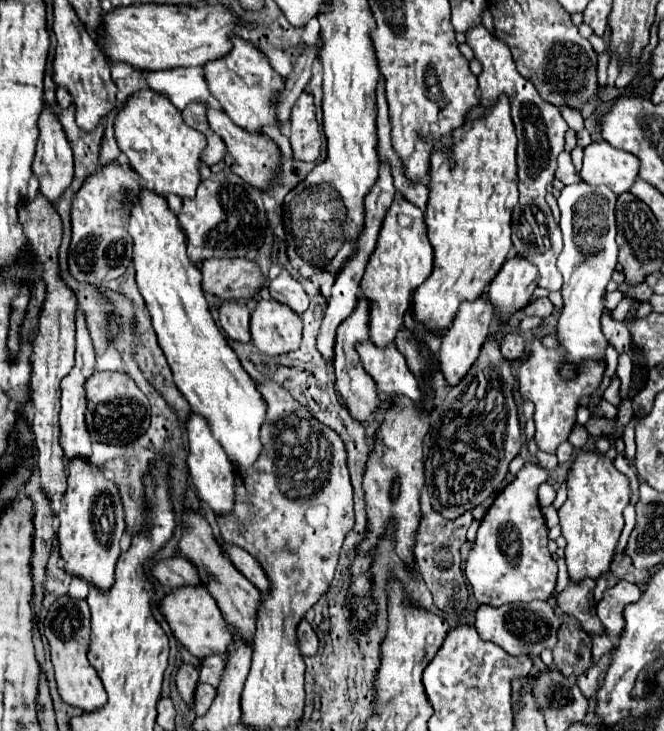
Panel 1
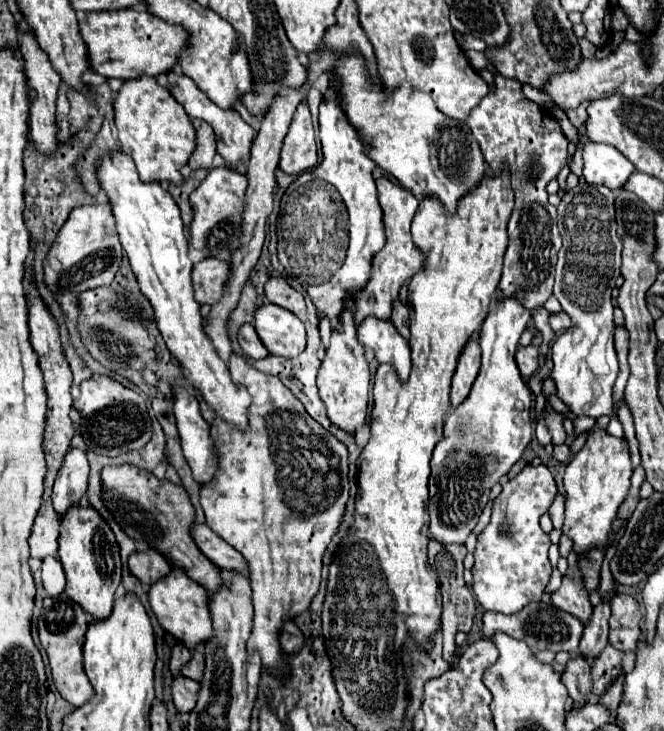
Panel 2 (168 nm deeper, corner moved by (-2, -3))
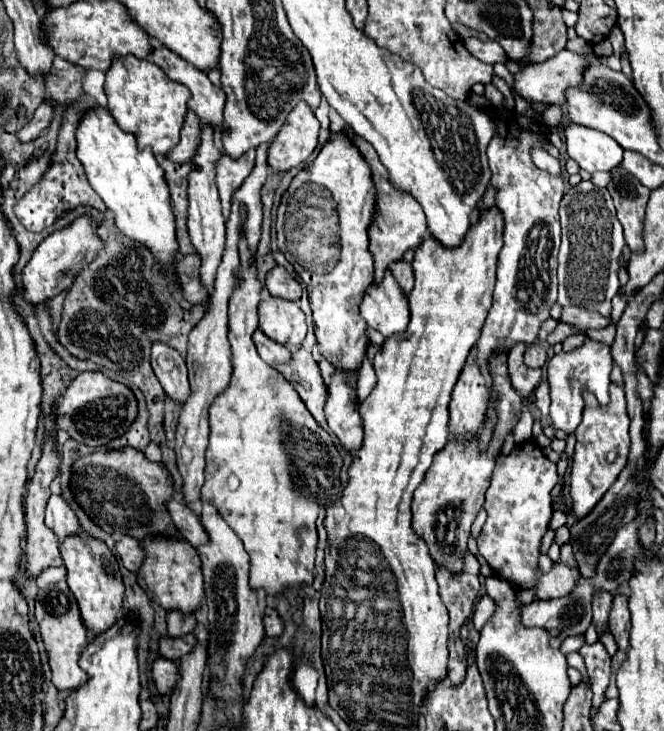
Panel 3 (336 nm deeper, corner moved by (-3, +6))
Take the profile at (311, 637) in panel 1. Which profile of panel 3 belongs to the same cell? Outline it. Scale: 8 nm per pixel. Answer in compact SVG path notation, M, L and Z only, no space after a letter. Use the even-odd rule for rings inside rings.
M266 607L266 613L264 613L264 629L266 629L266 635L268 637L280 637L282 631L284 631L284 625L280 621L280 615L276 613L274 607Z

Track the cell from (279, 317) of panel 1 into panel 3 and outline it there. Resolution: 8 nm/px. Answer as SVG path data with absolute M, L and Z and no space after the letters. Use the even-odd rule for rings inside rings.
M264 297L258 305L260 329L276 343L294 349L306 337L306 319L298 303Z

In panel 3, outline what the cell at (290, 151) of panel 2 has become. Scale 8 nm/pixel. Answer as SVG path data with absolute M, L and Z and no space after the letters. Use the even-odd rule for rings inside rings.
M300 101L288 115L274 143L270 145L268 165L276 173L284 173L306 161L318 145L320 123L314 117L310 105Z

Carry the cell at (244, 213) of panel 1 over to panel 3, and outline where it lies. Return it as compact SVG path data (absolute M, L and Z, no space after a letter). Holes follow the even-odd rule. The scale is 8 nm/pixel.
M250 149L238 159L222 157L216 161L216 187L220 193L224 219L228 219L228 215L230 215L230 199L232 199L234 191L244 183L244 179L254 169L254 157L256 157L256 149Z

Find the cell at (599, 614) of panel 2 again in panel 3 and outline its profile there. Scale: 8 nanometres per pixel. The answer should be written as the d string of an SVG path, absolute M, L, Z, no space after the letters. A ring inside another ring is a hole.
M596 641L596 643L584 643L578 651L586 663L590 681L592 681L592 706L594 709L604 701L604 691L608 687L608 677L610 677L610 655L606 647Z

